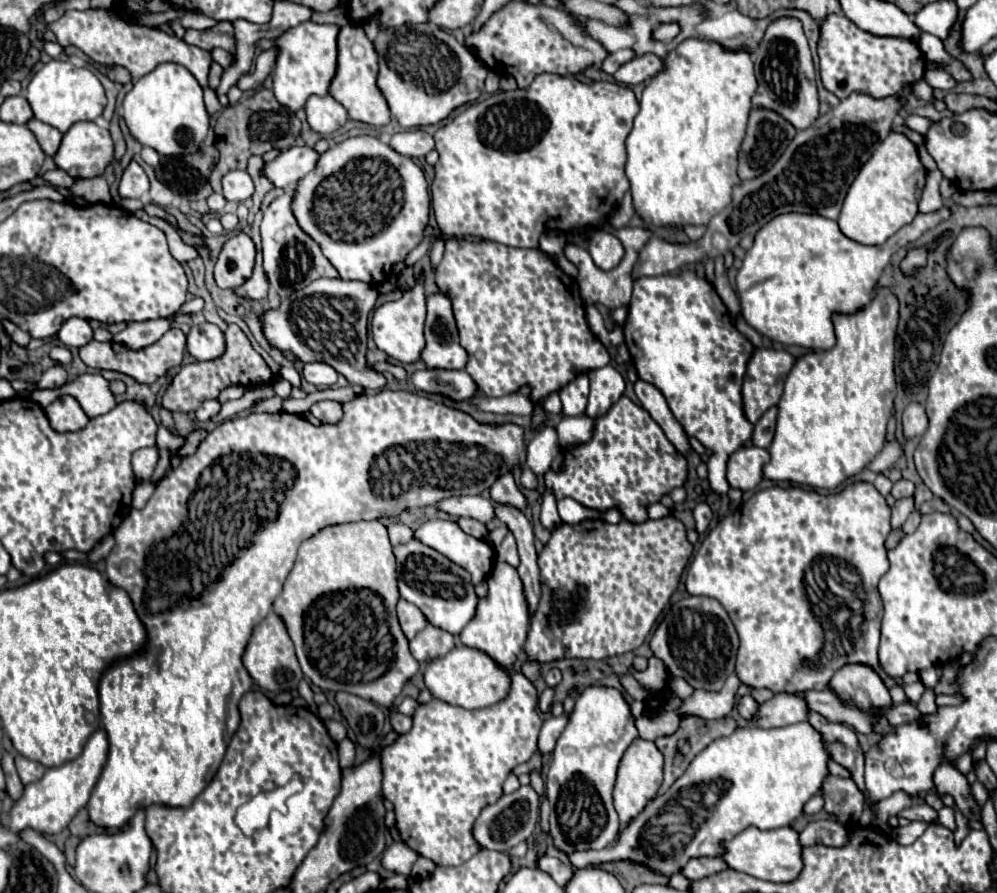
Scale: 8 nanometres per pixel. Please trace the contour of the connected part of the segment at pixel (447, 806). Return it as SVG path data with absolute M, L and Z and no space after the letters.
M512 672L512 690L508 698L496 706L466 710L436 698L428 704L420 704L414 712L412 730L400 734L400 738L382 752L382 790L394 804L396 826L402 840L436 866L460 866L480 852L482 846L472 834L474 822L484 806L502 796L502 784L512 768L534 756L540 728L542 718L538 716L538 692L524 674L516 672Z

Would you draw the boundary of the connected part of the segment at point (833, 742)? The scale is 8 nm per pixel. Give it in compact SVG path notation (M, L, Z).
M808 714L808 722L826 736L832 760L848 768L852 780L860 786L860 790L864 790L864 754L856 732L846 728L844 724L826 720L822 714Z

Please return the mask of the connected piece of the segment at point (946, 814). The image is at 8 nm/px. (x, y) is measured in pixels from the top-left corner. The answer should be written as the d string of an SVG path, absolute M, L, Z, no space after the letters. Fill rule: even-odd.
M948 806L940 808L938 810L938 820L940 820L942 826L946 826L950 830L956 830L956 824L954 824L954 808L948 808Z

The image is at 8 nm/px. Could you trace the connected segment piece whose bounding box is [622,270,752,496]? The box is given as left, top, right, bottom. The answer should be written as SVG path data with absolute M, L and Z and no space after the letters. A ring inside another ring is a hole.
M692 270L680 274L636 278L632 300L628 304L628 318L622 328L638 378L656 386L664 394L676 420L684 426L686 434L712 450L708 462L708 480L712 490L724 496L730 488L726 480L726 462L732 452L750 440L752 434L752 424L744 418L740 394L746 362L752 356L752 344L734 328L728 310L716 294L714 286L706 278L698 278Z

